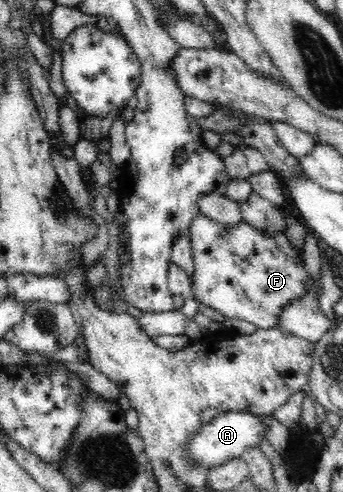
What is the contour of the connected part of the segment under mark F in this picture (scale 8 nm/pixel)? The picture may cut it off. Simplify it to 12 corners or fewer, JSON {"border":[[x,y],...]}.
{"border":[[197,213],[192,295],[278,328],[313,278],[285,233]]}

